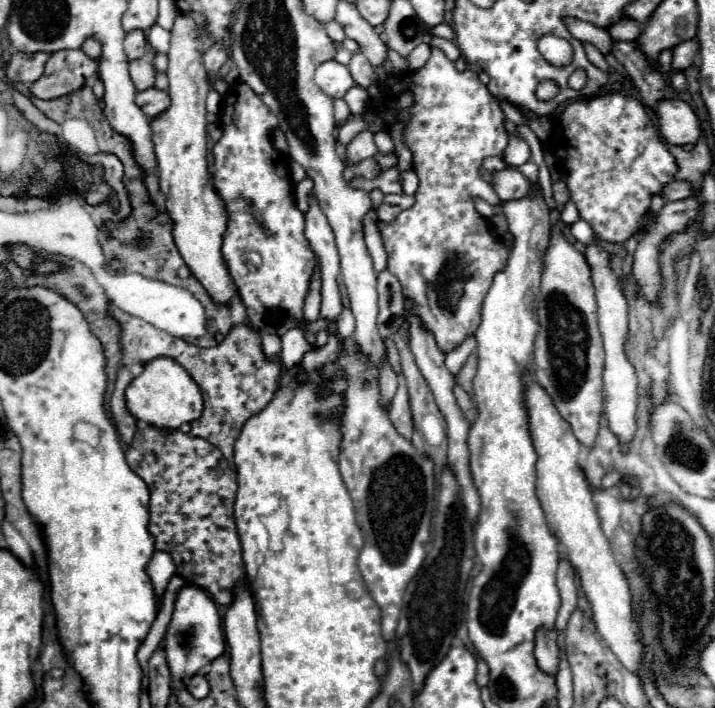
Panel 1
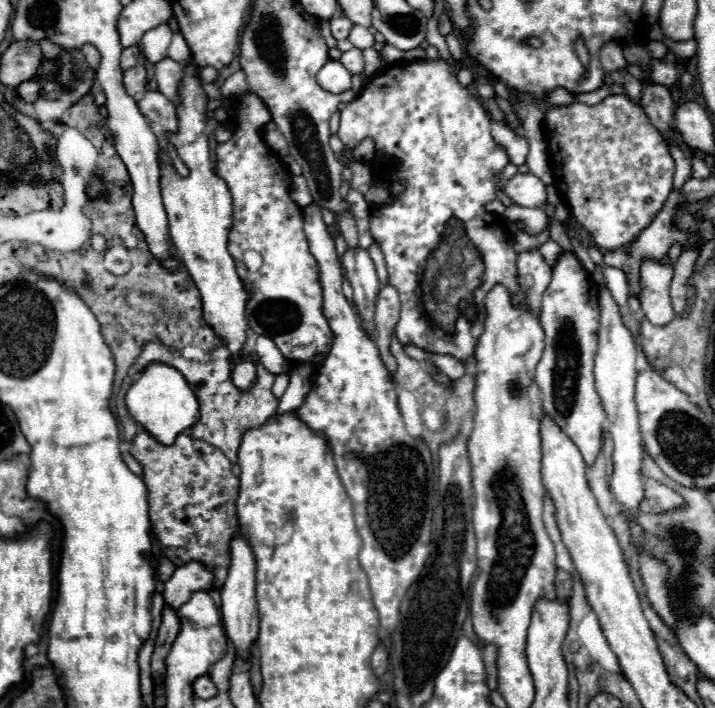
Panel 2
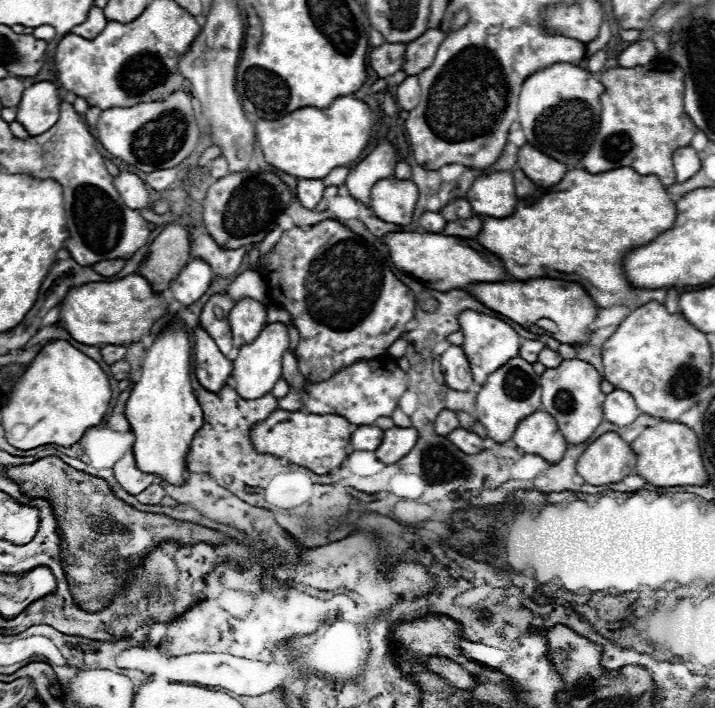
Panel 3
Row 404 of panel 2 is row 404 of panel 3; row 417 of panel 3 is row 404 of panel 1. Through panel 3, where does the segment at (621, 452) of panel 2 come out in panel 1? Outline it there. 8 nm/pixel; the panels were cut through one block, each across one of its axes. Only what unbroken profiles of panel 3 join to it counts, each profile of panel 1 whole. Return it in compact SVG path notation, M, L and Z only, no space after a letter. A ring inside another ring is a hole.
M592 244L586 248L586 260L592 268L592 282L596 288L596 302L598 302L598 328L602 334L604 342L604 414L608 420L608 426L612 434L618 438L622 452L630 450L630 444L636 436L638 424L636 424L636 414L638 414L638 380L632 362L628 360L626 354L626 342L628 342L628 308L626 308L626 298L620 290L620 280L616 274L610 270L608 260L610 256L604 252L602 246Z

